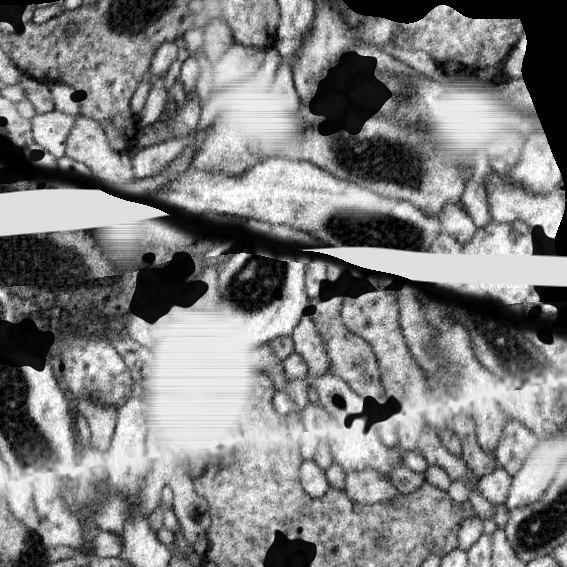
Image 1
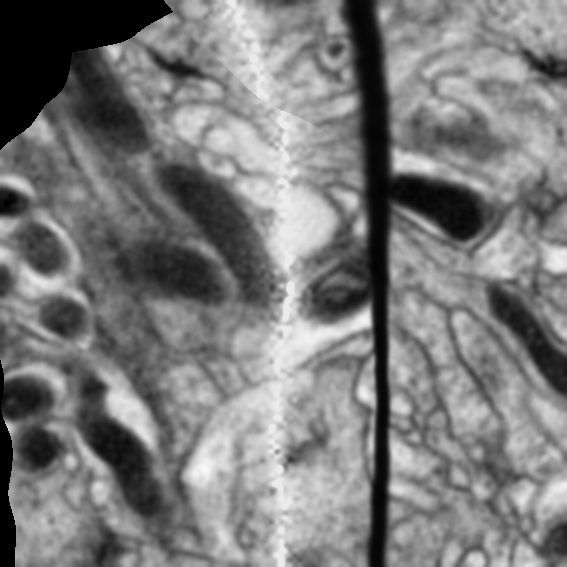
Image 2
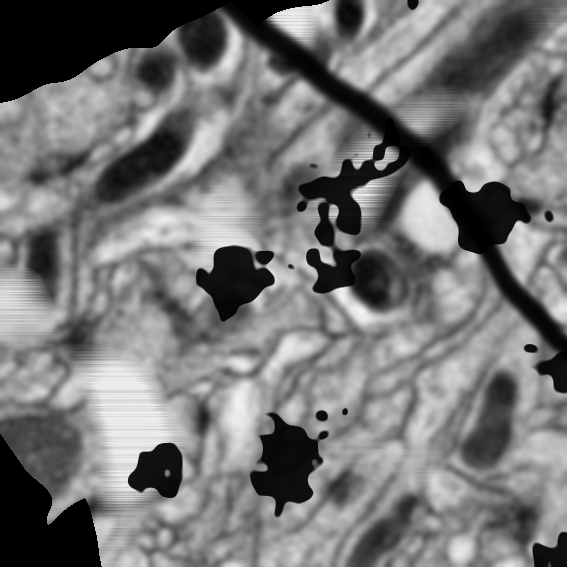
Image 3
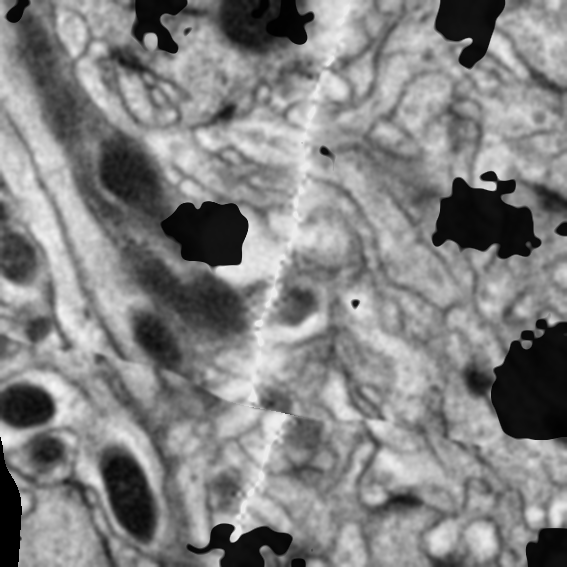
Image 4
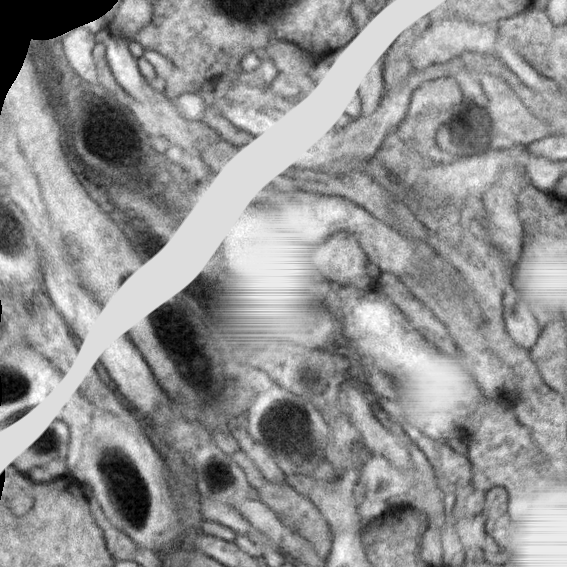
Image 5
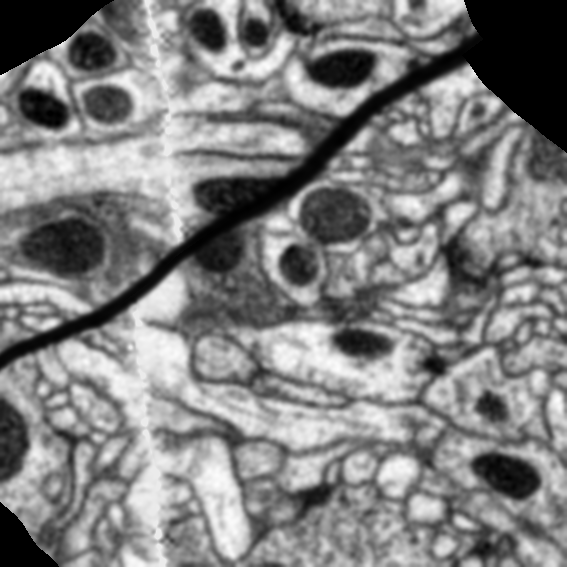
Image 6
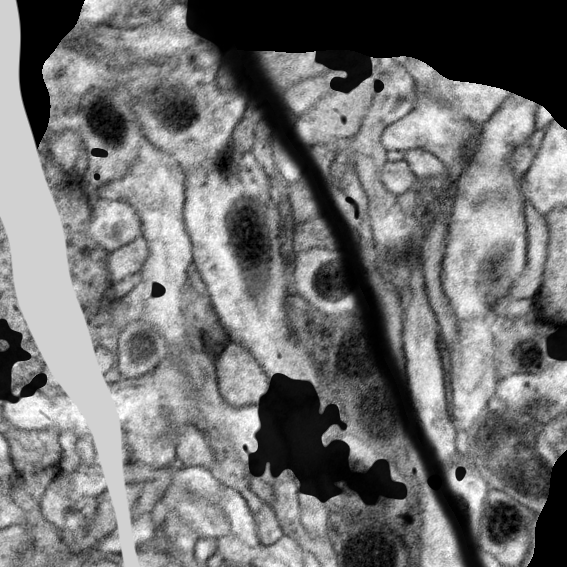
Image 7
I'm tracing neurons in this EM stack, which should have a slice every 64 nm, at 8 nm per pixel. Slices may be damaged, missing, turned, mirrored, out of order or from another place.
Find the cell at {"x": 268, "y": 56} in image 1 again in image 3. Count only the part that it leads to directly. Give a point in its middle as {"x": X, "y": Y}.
{"x": 557, "y": 307}

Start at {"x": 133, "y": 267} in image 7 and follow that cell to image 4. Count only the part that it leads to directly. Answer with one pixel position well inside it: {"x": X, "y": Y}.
{"x": 494, "y": 295}

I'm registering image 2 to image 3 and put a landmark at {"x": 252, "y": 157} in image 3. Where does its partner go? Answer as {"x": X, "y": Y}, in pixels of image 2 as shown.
{"x": 161, "y": 376}

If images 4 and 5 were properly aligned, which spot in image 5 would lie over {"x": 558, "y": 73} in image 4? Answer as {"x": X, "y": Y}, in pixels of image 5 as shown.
{"x": 565, "y": 76}

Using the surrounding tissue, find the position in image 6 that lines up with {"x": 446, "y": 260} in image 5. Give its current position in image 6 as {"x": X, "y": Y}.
{"x": 270, "y": 446}

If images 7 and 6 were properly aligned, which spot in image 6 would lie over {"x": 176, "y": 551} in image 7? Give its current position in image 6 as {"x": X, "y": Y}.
{"x": 64, "y": 424}

